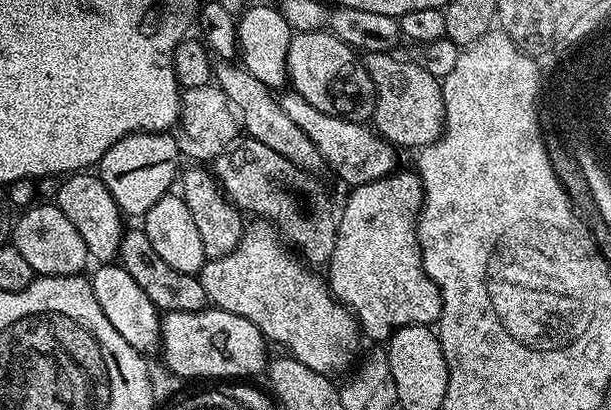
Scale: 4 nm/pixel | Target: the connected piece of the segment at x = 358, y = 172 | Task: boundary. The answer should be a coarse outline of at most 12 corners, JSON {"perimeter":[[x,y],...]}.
{"perimeter":[[294,91],[285,115],[347,187],[396,172],[370,124],[325,115]]}

